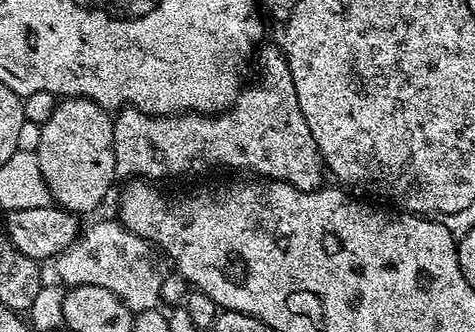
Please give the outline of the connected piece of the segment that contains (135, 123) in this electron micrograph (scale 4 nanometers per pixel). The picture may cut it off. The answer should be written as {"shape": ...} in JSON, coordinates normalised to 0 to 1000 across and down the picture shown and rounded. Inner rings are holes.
{"shape":[[[554,136],[539,163],[539,199],[543,187],[543,223],[552,238],[537,259],[520,256],[501,286],[491,319],[482,331],[469,331],[463,343],[307,343],[301,331],[288,331],[282,319],[263,322],[238,346],[240,358],[240,467],[244,470],[242,527],[257,542],[333,542],[324,536],[383,536],[389,524],[425,524],[432,512],[528,512],[528,527],[552,542],[604,548],[640,578],[680,569],[678,524],[682,527],[682,491],[674,446],[665,446],[665,422],[657,422],[657,398],[648,398],[648,361],[640,337],[632,337],[632,313],[623,301],[623,253],[611,226],[606,181],[583,136]]]}

